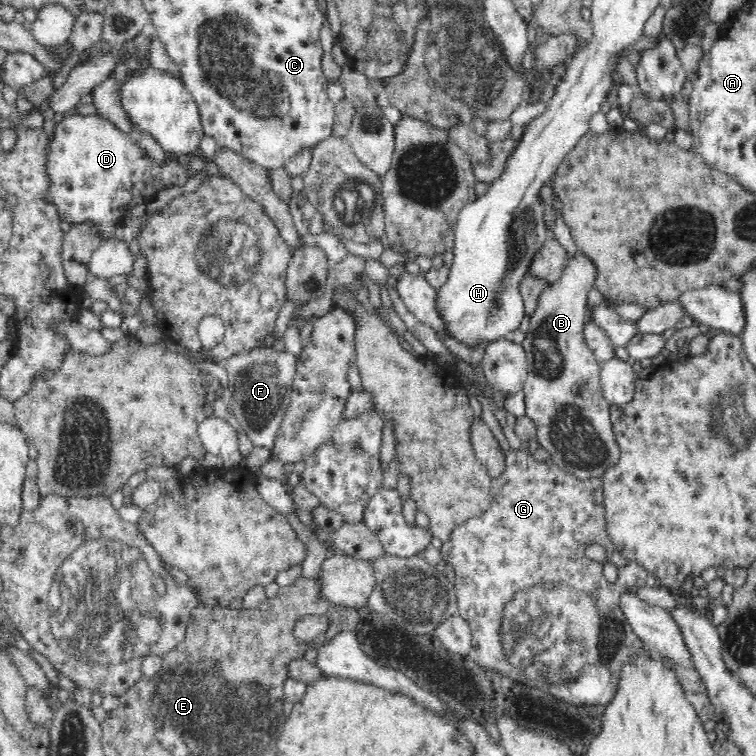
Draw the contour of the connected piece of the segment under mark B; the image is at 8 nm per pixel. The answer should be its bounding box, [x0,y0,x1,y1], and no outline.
[522,251,620,479]

